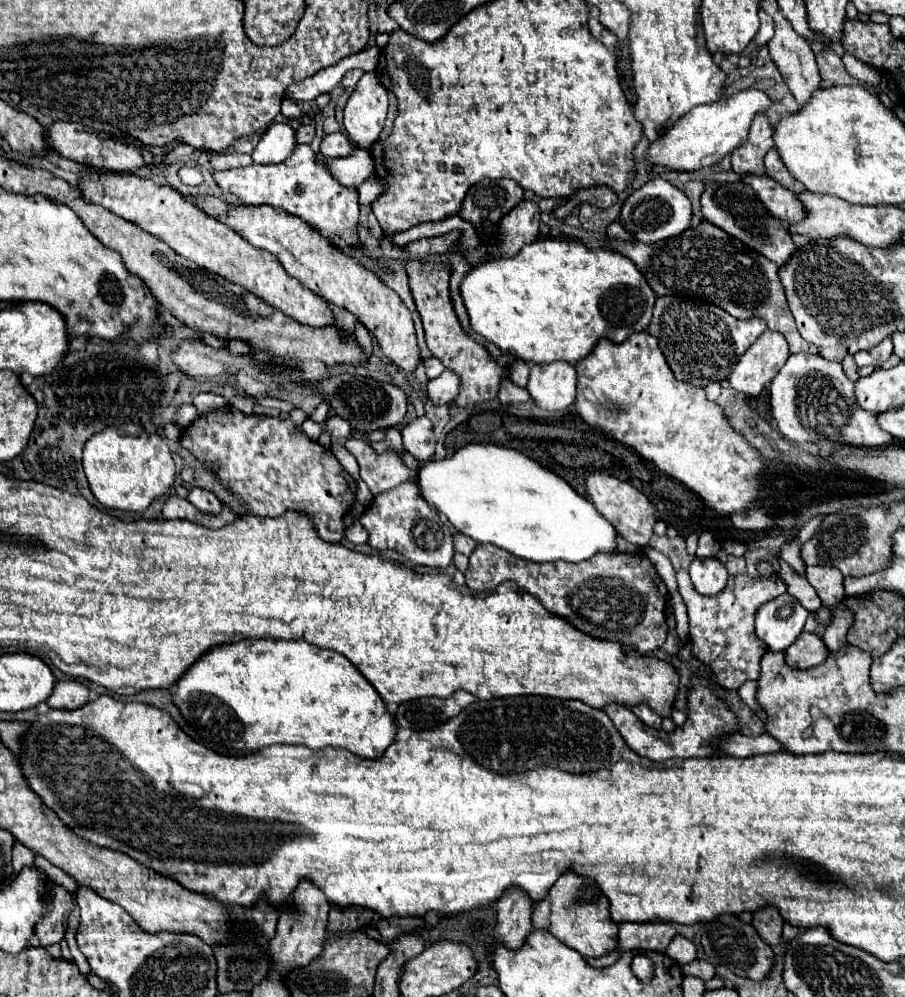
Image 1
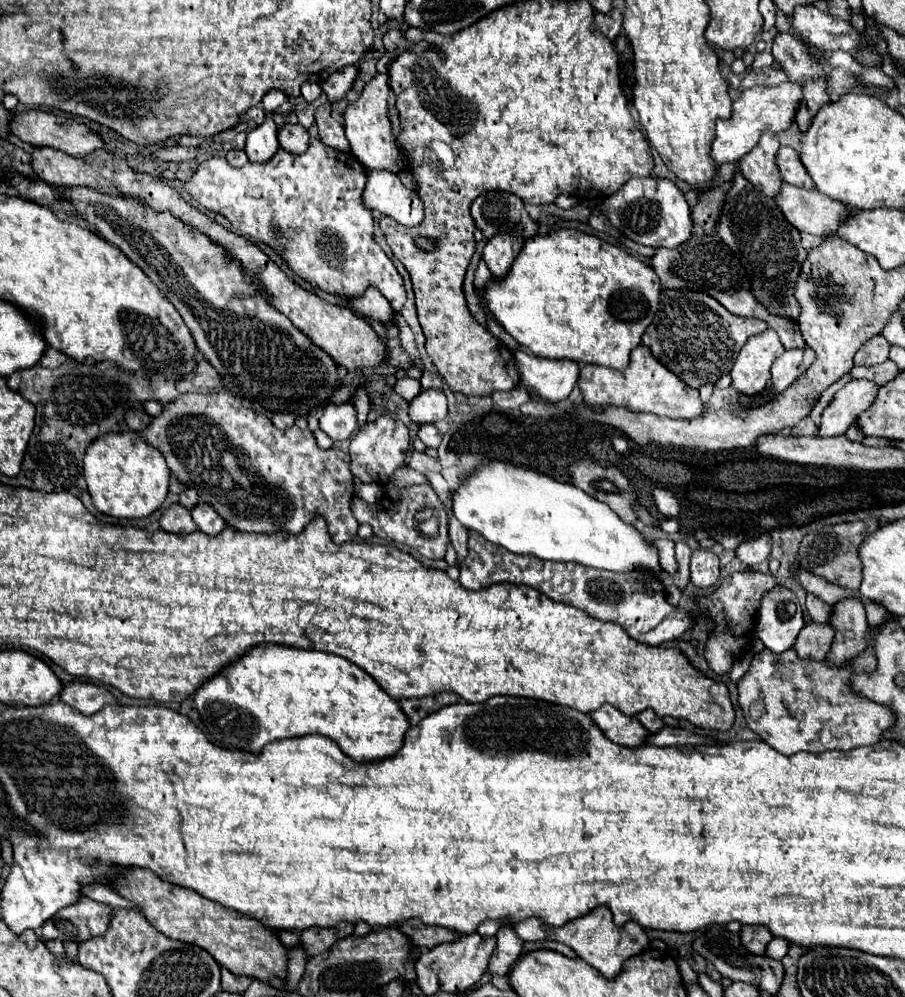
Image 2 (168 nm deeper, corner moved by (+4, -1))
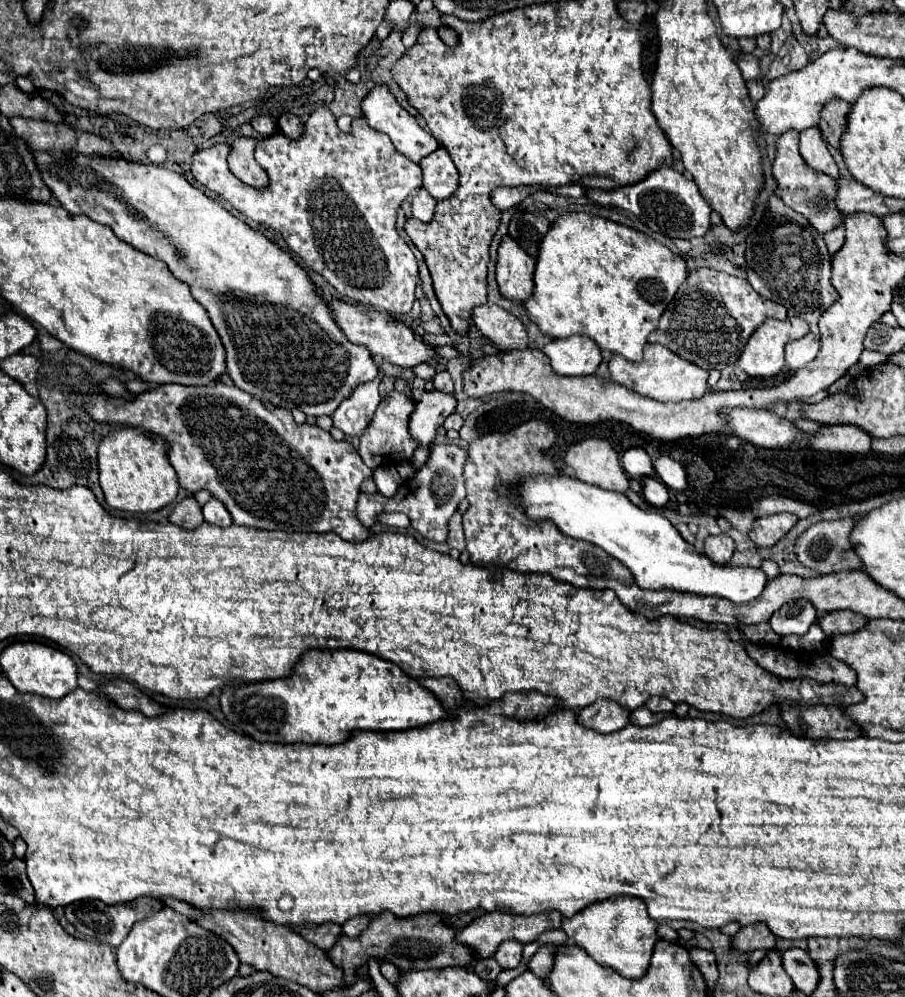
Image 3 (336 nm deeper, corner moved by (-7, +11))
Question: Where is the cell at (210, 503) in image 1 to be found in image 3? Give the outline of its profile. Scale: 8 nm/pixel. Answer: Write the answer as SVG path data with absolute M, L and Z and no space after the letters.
M209 499L203 505L203 517L205 517L205 521L209 525L217 525L217 527L229 527L229 525L233 525L233 519L231 519L229 511L217 499Z

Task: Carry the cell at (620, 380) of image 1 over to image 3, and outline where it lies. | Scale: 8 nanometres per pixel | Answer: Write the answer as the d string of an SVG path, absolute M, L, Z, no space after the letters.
M645 345L645 357L639 363L627 361L621 355L613 355L613 359L609 361L609 371L611 371L611 379L639 395L651 397L655 401L683 401L683 399L701 399L707 393L707 371L703 371L701 367L695 367L693 363L687 363L685 359L681 359L679 355L675 355L673 351L669 351L663 345Z

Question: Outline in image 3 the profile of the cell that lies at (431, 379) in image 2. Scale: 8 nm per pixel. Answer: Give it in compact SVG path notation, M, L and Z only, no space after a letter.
M439 371L433 379L433 385L437 391L443 391L443 393L453 393L453 381L451 381L451 375L447 371Z

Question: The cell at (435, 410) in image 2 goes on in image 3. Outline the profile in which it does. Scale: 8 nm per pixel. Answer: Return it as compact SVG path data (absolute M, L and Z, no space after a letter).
M441 391L423 393L421 401L415 405L415 411L409 419L409 431L417 445L431 445L437 437L437 429L455 411L455 407L455 395L447 395Z

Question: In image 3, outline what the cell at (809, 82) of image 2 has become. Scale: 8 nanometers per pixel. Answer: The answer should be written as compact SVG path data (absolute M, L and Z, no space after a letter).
M831 99L823 111L821 111L821 121L819 129L825 135L825 141L839 151L839 137L843 137L843 131L847 129L847 115L849 115L851 105L841 101L841 99Z

